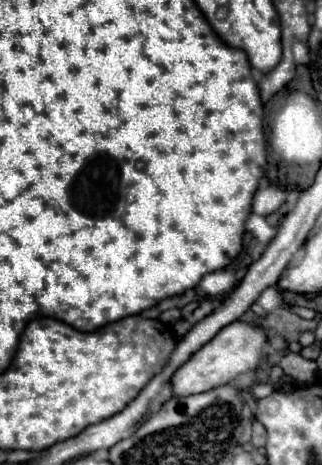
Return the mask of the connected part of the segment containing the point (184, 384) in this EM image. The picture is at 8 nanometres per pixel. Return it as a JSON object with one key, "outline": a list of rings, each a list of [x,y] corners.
{"outline":[[[233,322],[233,324],[225,326],[213,340],[209,340],[203,348],[199,348],[171,376],[173,396],[191,396],[191,394],[207,392],[221,384],[233,382],[239,374],[255,370],[259,366],[259,354],[261,354],[261,348],[265,346],[265,342],[267,342],[267,336],[257,326],[251,326],[245,322]]]}

